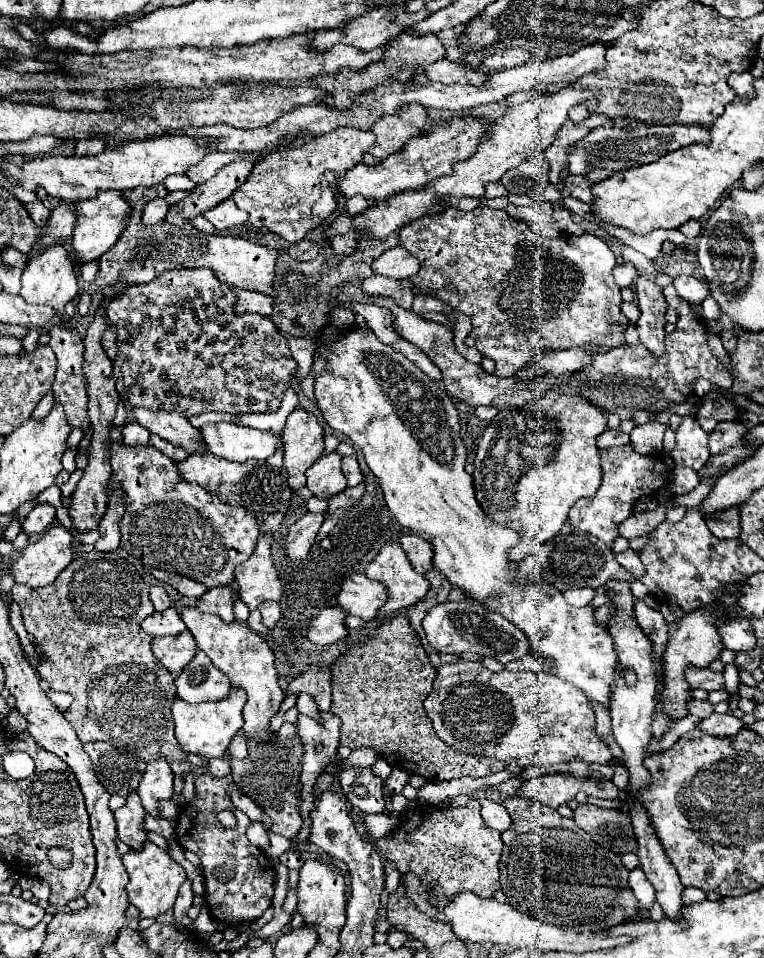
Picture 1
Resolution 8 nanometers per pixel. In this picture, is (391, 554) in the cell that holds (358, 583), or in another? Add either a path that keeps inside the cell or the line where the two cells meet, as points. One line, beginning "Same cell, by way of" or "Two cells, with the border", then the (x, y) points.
Two cells, with the border (365, 573), (370, 579), (379, 581), (380, 583), (382, 583), (384, 587), (386, 587), (386, 603), (384, 603), (383, 607), (379, 610), (378, 617)

